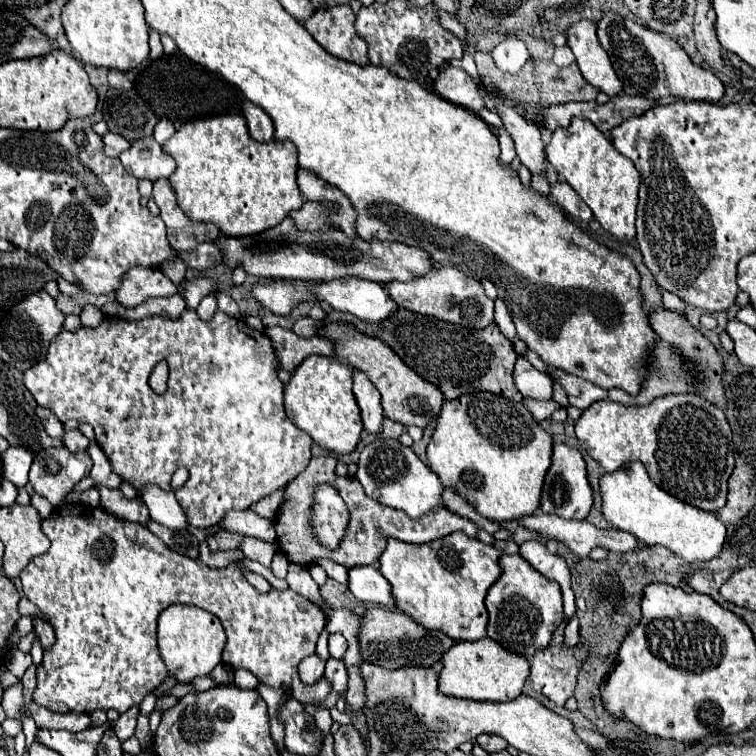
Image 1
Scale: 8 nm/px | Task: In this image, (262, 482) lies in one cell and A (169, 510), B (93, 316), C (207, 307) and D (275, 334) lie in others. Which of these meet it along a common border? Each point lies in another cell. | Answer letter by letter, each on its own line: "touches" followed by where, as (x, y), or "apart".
A: touches (174, 498)
B: touches (94, 326)
C: touches (202, 319)
D: touches (272, 348)

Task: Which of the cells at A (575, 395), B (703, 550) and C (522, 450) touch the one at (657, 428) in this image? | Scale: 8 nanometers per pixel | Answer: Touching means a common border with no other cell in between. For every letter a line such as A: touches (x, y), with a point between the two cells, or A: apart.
A: touches (594, 402)
B: touches (659, 486)
C: apart

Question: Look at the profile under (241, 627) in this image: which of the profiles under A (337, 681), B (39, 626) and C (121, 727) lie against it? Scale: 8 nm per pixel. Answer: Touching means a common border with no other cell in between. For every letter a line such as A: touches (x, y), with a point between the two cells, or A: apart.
A: touches (329, 681)
B: touches (53, 633)
C: touches (129, 708)

